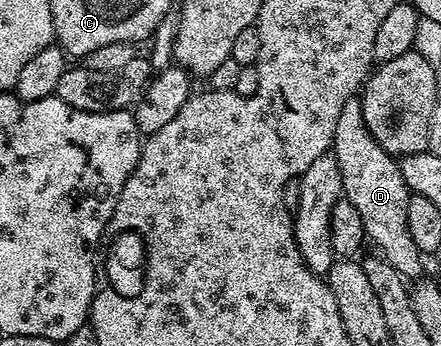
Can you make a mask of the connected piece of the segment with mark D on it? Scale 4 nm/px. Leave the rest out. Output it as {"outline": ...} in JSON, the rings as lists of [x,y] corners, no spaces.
{"outline":[[[352,97],[343,103],[335,122],[331,151],[342,175],[343,197],[352,202],[358,214],[362,215],[365,237],[374,242],[381,257],[401,276],[408,280],[417,279],[423,273],[424,254],[414,245],[406,221],[412,193],[402,177],[399,161],[382,150],[370,134],[359,97]]]}

